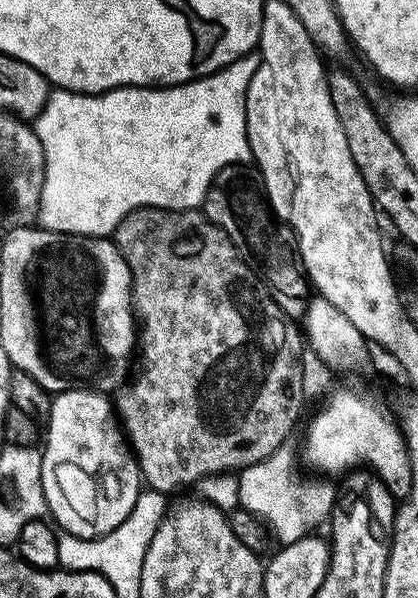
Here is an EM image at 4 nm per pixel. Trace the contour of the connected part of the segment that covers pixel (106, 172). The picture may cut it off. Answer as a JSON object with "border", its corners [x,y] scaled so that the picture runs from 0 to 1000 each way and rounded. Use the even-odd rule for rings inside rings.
{"border":[[[600,92],[565,99],[545,112],[517,119],[495,129],[471,129],[438,142],[395,145],[304,145],[263,149],[256,156],[208,159],[172,156],[165,149],[132,147],[110,169],[105,186],[79,204],[77,214],[89,222],[105,246],[105,313],[96,319],[96,339],[86,370],[103,383],[127,383],[132,390],[182,390],[189,396],[263,396],[282,375],[316,353],[328,349],[474,349],[493,334],[493,321],[512,304],[512,294],[536,279],[574,276],[600,268],[598,241],[589,224],[589,161],[593,139],[612,125],[620,97]]]}

